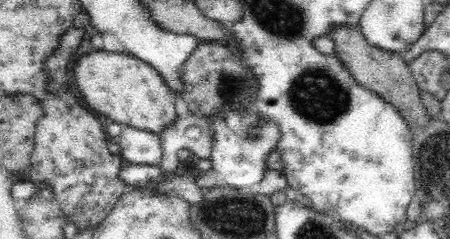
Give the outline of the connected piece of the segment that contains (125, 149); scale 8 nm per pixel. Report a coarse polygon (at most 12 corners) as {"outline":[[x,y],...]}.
{"outline":[[124,125],[124,161],[160,165],[158,135]]}

